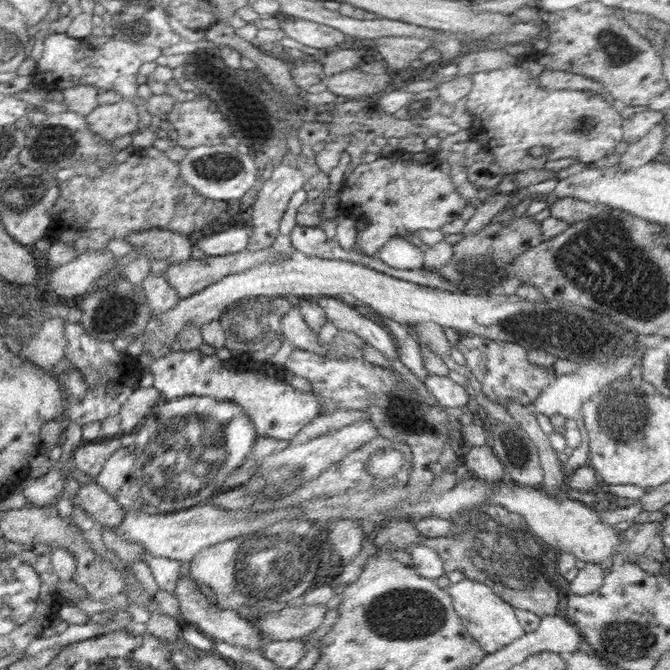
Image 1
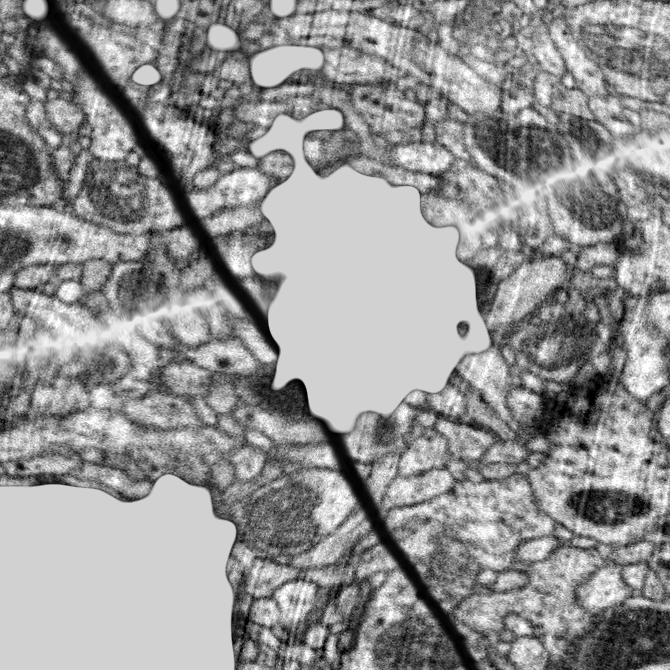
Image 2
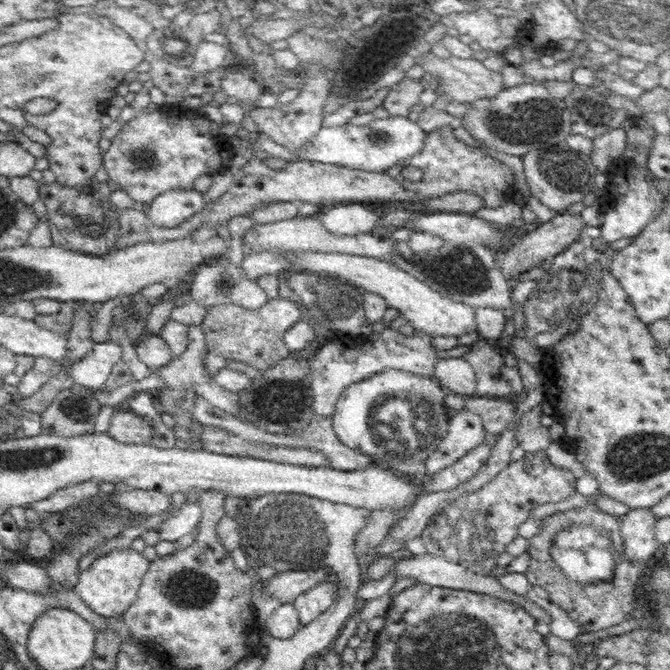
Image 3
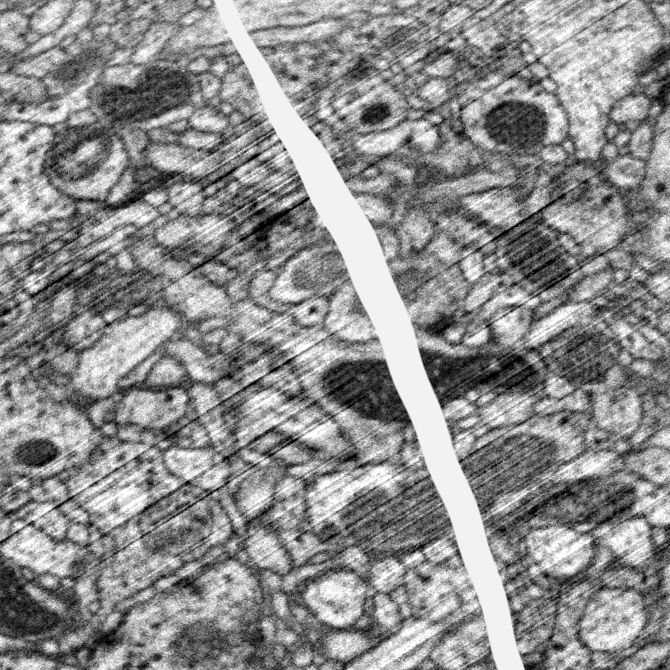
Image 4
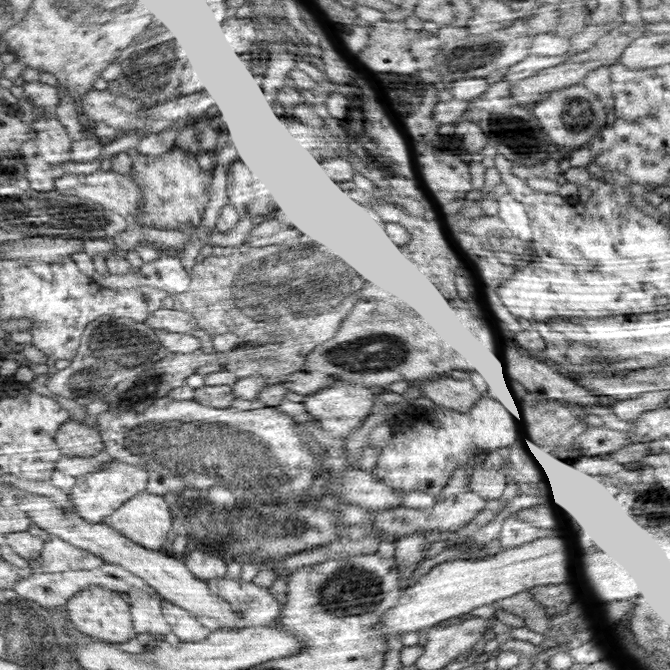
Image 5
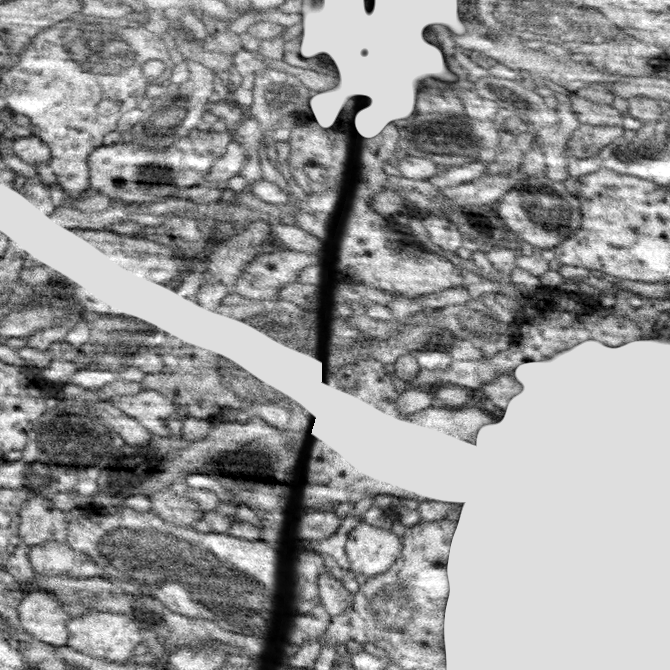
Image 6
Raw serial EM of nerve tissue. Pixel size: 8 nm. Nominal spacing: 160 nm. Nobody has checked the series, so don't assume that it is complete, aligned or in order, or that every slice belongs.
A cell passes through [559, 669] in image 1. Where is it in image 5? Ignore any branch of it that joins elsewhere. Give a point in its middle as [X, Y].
[103, 614]

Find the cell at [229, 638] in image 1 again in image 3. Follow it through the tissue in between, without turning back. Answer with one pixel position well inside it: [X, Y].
[310, 605]

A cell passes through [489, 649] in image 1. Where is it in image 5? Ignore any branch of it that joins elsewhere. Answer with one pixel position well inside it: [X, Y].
[146, 521]

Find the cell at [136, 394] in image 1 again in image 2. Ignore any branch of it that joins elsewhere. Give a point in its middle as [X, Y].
[443, 397]

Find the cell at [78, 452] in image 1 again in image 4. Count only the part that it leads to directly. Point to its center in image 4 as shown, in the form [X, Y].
[150, 409]

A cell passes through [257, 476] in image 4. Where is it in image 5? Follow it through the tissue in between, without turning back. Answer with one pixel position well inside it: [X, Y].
[487, 484]

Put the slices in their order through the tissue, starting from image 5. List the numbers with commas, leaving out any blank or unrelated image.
5, 6, 4, 2, 3, 1

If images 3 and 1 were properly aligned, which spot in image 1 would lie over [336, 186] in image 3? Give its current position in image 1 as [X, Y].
[251, 212]

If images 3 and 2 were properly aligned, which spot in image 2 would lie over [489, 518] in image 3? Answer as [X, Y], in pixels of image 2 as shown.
[454, 537]

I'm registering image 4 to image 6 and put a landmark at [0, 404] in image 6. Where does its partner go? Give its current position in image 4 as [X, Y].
[650, 315]

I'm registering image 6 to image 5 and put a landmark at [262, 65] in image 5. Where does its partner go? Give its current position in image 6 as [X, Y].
[229, 182]

